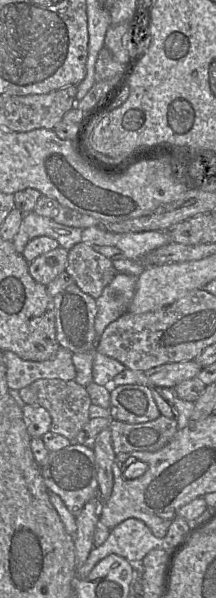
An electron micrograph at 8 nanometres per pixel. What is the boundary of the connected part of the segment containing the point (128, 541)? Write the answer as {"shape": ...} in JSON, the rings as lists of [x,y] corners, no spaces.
{"shape":[[[128,518],[110,530],[107,540],[99,547],[93,547],[77,578],[85,579],[94,566],[110,554],[124,557],[138,566],[153,549],[164,549],[164,538],[157,538],[140,519]]]}

